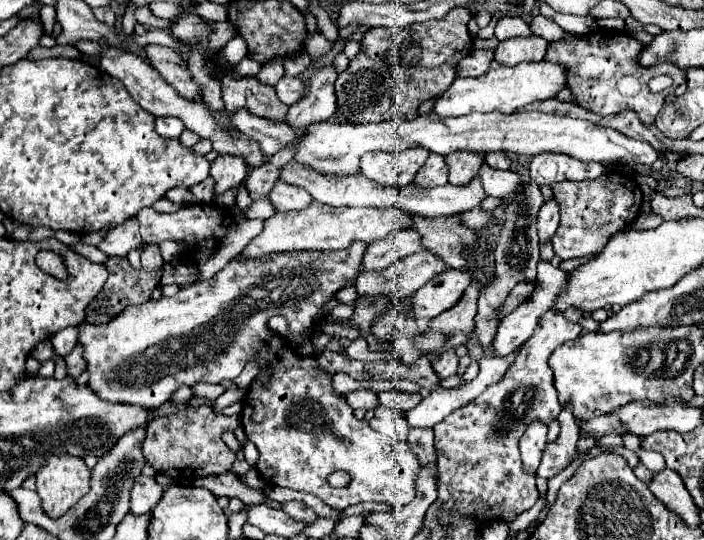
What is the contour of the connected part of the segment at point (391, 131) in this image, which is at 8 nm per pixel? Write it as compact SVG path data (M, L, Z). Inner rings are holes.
M435 111L419 115L413 121L395 117L383 123L365 125L329 125L325 121L313 123L309 133L299 141L295 161L311 165L319 173L327 175L351 175L359 171L359 159L371 149L385 151L405 151L411 147L427 147L437 155L447 155L455 151L505 151L519 155L539 155L539 153L565 153L583 161L623 161L627 165L653 165L659 153L645 141L629 139L623 133L571 117L545 115L539 111L517 111L513 115L505 113L471 113L463 117L439 117Z

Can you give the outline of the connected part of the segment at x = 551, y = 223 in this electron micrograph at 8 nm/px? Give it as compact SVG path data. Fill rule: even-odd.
M551 199L539 211L539 237L541 239L551 237L557 225L559 225L559 205L555 199Z

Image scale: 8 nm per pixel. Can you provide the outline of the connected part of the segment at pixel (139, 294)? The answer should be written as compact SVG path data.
M111 257L103 263L103 267L109 271L109 279L105 281L103 289L97 293L97 297L87 305L85 309L85 321L87 323L105 323L107 319L113 319L115 315L119 315L119 311L123 311L129 305L139 305L145 303L151 297L153 287L159 283L163 273L149 273L145 269L133 269L127 261L127 257Z

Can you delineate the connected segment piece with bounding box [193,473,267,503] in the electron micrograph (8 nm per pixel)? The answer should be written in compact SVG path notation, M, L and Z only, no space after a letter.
M221 473L221 475L195 479L193 485L209 489L215 497L219 497L219 495L239 497L243 503L265 503L265 499L267 499L265 493L255 495L255 489L249 489L249 487L241 485L241 481L237 481L237 477L233 473Z

